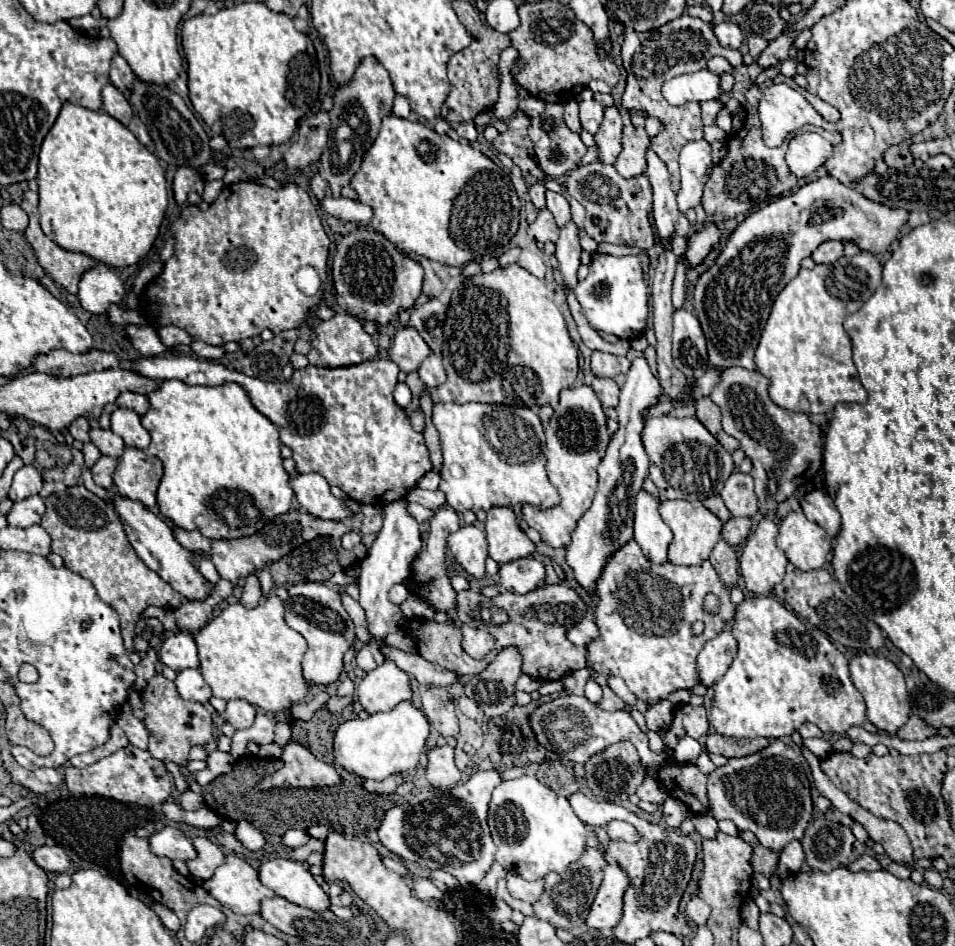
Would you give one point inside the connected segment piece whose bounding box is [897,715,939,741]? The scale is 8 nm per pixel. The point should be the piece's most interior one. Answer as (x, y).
(916, 729)

